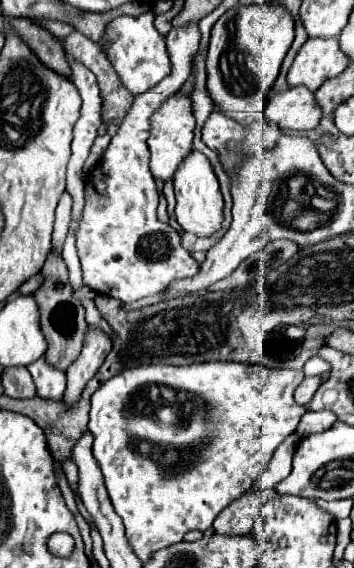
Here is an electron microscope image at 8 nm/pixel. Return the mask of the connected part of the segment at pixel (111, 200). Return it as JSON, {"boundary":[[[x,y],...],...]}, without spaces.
{"boundary":[[[198,21],[172,27],[164,39],[172,63],[172,73],[160,81],[160,85],[148,89],[148,93],[134,97],[134,103],[122,119],[118,133],[112,137],[108,149],[104,151],[104,159],[94,167],[92,173],[88,173],[86,207],[80,229],[76,233],[84,283],[90,285],[96,293],[108,293],[122,303],[134,303],[142,297],[164,293],[170,283],[200,273],[200,263],[188,249],[182,247],[180,231],[158,219],[158,187],[150,173],[150,153],[146,145],[150,115],[168,95],[178,91],[192,73],[194,55],[200,47]]]}

